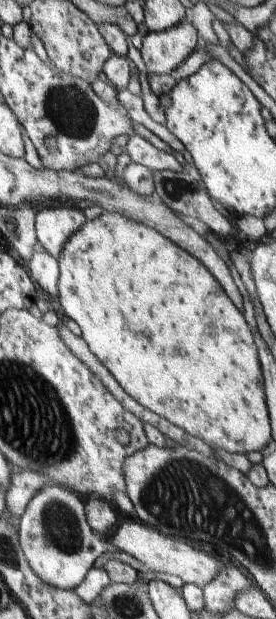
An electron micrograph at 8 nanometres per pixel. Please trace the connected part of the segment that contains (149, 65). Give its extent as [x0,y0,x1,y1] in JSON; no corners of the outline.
[139,18,198,77]

